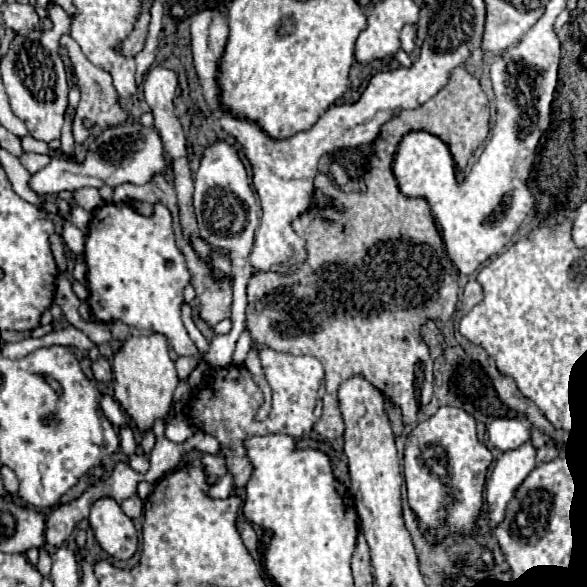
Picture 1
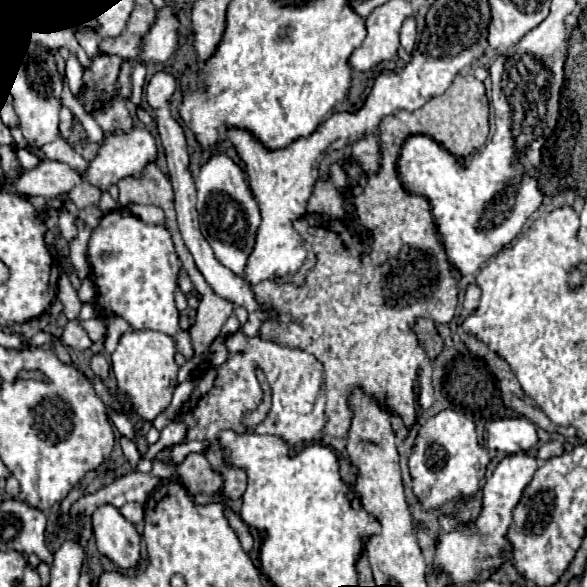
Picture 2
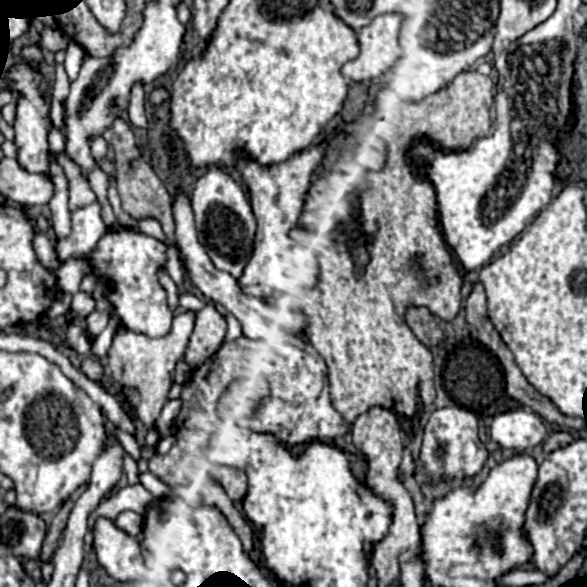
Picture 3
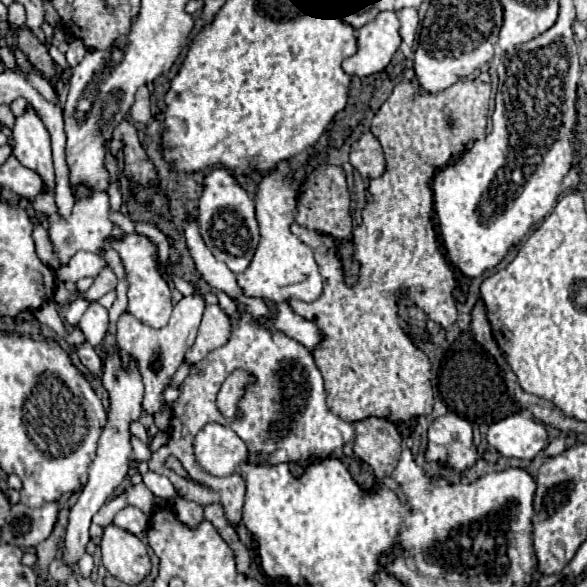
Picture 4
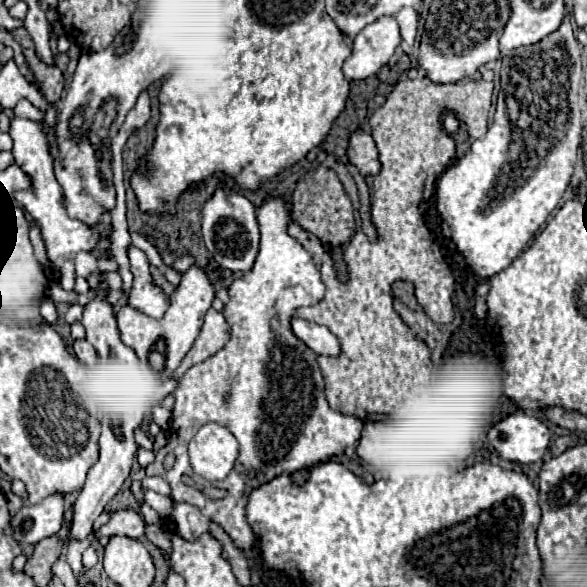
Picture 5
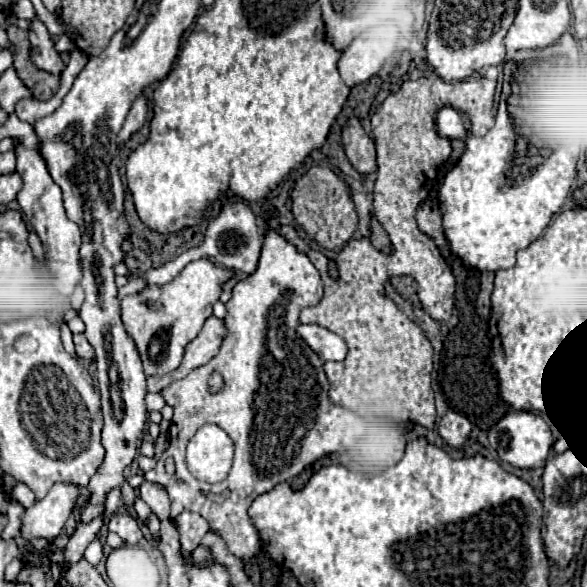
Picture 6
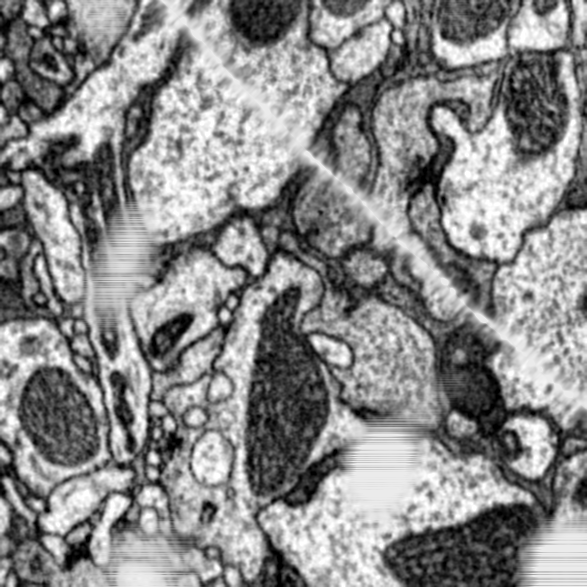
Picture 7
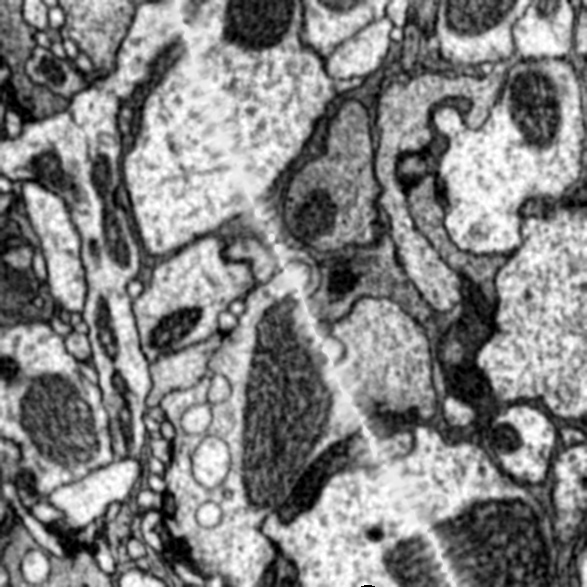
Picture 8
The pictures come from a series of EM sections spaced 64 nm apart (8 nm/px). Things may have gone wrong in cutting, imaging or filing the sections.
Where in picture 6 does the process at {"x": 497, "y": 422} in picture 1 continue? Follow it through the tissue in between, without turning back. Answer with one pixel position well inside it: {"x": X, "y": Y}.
{"x": 522, "y": 439}

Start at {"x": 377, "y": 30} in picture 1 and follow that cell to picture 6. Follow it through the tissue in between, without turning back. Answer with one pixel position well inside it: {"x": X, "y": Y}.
{"x": 362, "y": 60}

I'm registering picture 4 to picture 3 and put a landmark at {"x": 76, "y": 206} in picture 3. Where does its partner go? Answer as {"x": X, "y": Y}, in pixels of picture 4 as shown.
{"x": 79, "y": 199}

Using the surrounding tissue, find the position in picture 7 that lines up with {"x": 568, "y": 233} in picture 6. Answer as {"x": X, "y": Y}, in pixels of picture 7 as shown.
{"x": 564, "y": 230}

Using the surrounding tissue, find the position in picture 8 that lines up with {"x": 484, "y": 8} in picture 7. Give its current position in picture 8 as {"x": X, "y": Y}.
{"x": 486, "y": 5}

